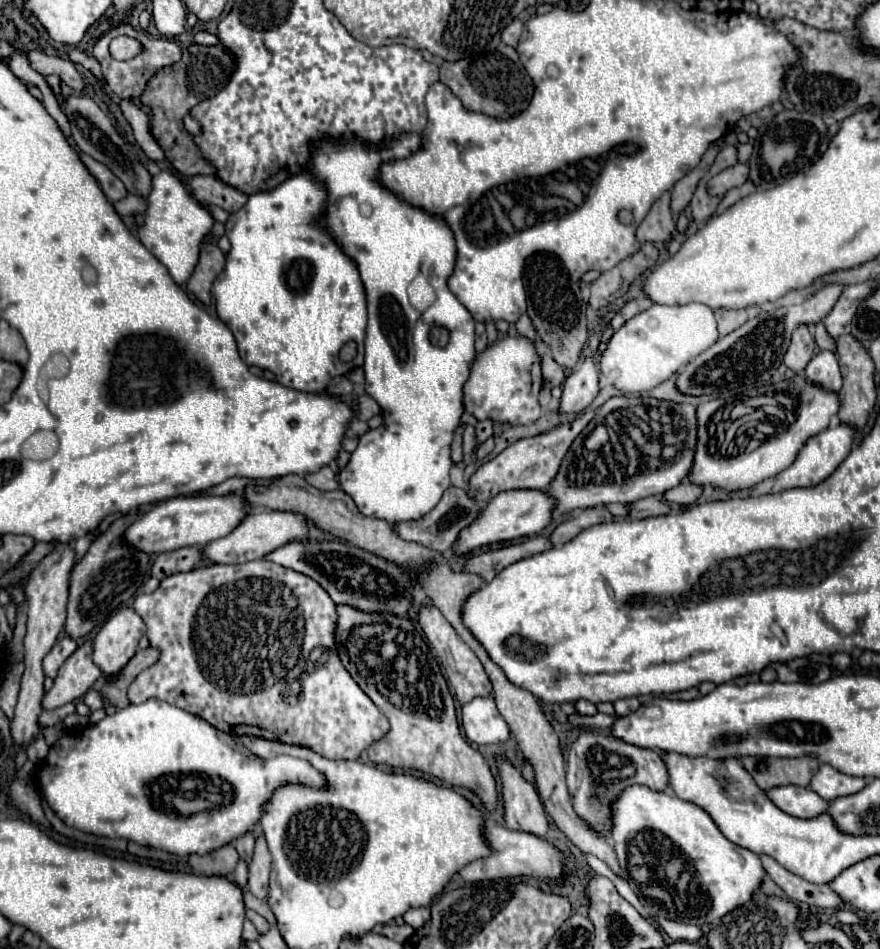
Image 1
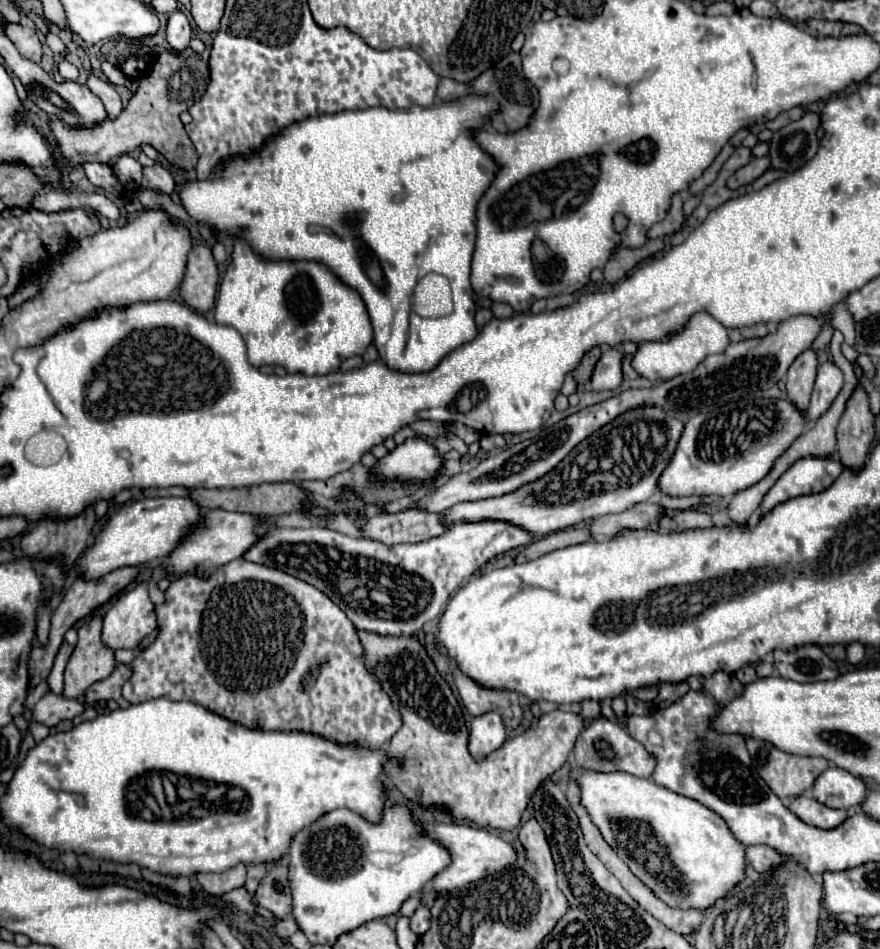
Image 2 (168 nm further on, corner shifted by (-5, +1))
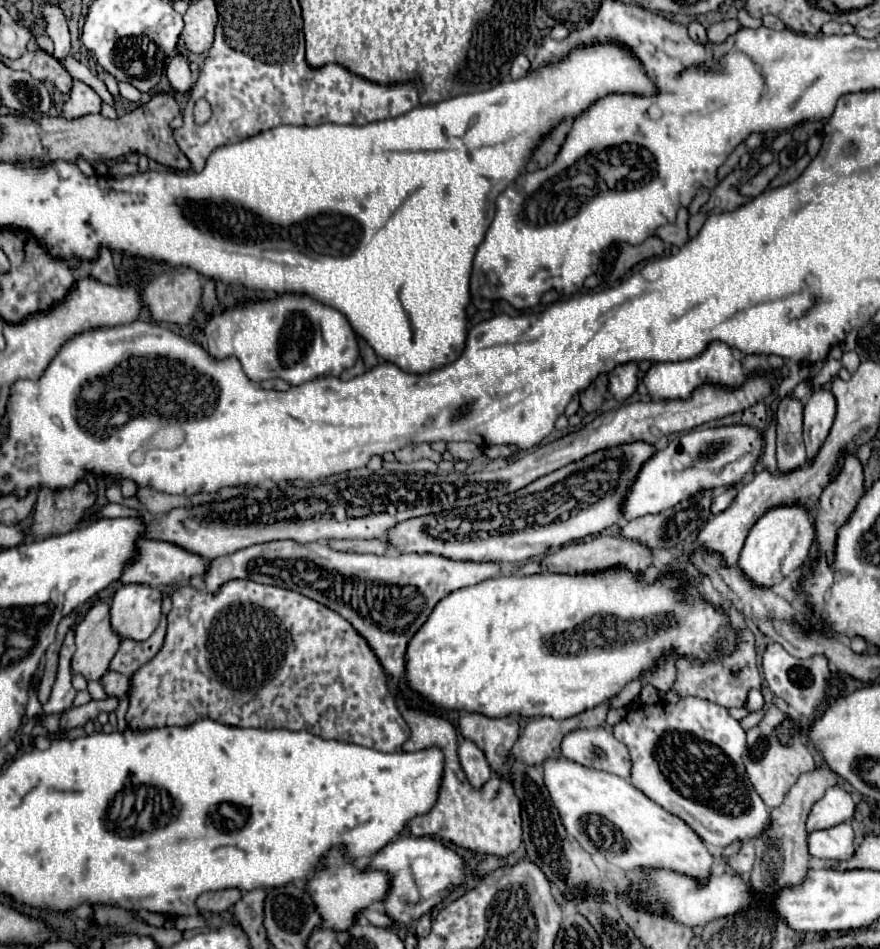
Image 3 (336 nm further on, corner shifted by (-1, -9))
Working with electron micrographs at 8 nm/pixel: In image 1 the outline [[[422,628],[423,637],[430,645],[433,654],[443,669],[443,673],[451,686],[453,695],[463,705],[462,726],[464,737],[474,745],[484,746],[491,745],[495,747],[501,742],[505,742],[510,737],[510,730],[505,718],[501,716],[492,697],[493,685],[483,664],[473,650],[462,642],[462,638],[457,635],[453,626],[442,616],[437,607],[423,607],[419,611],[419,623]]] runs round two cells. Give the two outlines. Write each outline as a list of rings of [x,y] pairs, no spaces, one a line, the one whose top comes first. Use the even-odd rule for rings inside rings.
[[[434,605],[423,607],[419,611],[418,624],[420,624],[423,633],[425,633],[423,635],[425,641],[430,645],[441,669],[443,669],[443,673],[449,686],[451,686],[455,699],[464,705],[478,697],[492,696],[493,685],[489,676],[485,673],[483,664],[481,664],[481,661],[473,650],[469,649],[469,646],[466,646],[465,642],[462,642],[462,638],[457,635],[453,626],[442,616],[441,611],[437,607]]]
[[[492,696],[475,698],[465,703],[462,710],[464,737],[473,746],[495,747],[510,737],[509,726]]]

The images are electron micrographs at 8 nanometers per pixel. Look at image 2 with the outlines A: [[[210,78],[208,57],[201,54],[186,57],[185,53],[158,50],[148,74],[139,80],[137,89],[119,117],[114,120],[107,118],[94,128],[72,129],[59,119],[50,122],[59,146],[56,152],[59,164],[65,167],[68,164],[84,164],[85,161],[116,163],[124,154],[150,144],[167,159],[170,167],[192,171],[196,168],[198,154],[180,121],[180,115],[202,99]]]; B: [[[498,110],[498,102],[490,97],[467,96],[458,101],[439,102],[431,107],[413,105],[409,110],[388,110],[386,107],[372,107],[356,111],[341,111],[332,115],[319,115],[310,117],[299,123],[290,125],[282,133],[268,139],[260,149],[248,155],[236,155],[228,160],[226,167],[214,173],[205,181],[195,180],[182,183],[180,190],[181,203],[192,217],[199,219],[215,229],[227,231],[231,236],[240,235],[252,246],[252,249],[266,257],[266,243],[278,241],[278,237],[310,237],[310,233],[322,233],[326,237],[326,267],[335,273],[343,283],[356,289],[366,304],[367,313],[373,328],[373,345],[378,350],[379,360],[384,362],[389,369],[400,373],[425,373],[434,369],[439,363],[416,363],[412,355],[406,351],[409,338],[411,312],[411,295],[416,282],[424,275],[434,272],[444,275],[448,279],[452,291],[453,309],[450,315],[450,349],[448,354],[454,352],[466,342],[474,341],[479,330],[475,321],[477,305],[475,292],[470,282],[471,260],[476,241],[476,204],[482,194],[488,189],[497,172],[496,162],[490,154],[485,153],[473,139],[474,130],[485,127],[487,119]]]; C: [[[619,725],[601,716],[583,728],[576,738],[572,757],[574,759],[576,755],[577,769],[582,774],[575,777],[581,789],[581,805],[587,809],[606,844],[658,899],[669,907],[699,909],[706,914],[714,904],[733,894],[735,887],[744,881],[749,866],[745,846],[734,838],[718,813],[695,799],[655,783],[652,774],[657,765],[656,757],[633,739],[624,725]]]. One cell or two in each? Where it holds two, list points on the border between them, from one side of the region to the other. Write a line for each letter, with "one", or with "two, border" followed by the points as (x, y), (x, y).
A: one
B: one
C: two, border (578, 769), (582, 767), (597, 772), (623, 771), (651, 778)

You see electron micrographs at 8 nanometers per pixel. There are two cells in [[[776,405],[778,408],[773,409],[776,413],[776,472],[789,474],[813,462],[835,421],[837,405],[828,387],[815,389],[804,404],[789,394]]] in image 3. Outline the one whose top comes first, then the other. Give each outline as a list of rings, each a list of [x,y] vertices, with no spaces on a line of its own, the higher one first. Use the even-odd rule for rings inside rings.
[[[828,387],[815,389],[803,406],[803,441],[807,462],[813,462],[816,454],[825,443],[833,421],[836,402]]]
[[[789,394],[776,405],[776,472],[789,474],[808,463],[803,441],[804,404]]]

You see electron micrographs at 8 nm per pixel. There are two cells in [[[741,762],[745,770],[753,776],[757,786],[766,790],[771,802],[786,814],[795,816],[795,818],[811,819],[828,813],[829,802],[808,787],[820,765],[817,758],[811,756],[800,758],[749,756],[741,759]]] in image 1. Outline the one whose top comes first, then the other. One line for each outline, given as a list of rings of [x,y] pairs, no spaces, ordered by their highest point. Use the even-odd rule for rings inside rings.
[[[749,756],[741,759],[741,762],[763,790],[787,785],[808,787],[820,765],[817,758],[811,756]]]
[[[778,786],[766,790],[766,794],[777,808],[795,818],[816,818],[816,816],[828,813],[829,810],[829,802],[809,787]]]

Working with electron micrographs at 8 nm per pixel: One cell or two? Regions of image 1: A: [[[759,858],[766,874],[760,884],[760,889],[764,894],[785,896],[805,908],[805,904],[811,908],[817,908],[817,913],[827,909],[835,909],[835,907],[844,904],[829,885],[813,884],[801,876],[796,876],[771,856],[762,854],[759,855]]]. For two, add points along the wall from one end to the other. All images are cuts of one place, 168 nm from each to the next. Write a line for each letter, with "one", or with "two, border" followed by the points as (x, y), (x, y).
A: two, border (766, 874), (776, 885), (785, 895)

